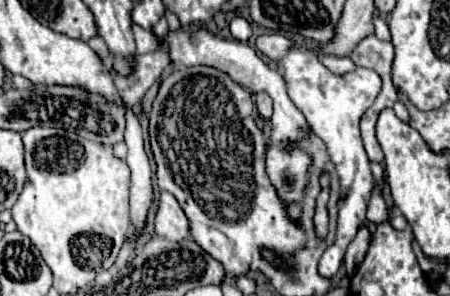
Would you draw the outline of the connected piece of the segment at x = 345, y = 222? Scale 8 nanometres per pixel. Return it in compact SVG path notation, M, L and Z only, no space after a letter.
M263 34L255 42L257 50L263 52L269 60L277 62L283 68L283 78L287 82L287 92L293 104L303 112L311 128L317 136L327 144L331 160L337 166L339 180L341 180L341 202L339 202L339 226L337 226L337 240L333 246L325 250L319 262L319 272L325 278L333 278L343 262L345 250L357 228L365 222L365 210L371 196L371 170L369 158L363 152L361 136L359 136L359 120L363 112L373 104L377 94L381 92L381 78L377 72L369 68L355 68L347 74L335 74L327 70L319 56L309 48L297 48L289 38L283 34Z

